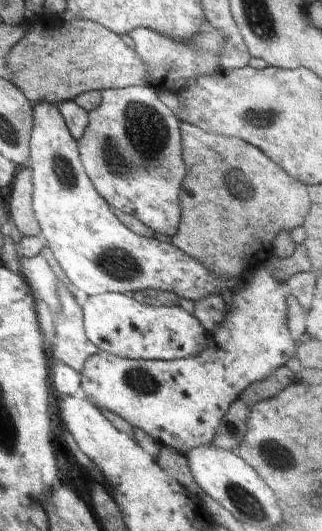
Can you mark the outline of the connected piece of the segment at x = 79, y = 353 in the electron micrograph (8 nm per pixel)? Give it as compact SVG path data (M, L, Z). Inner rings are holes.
M59 284L57 294L61 300L61 312L55 314L57 318L53 322L57 338L53 344L53 356L80 373L83 372L87 358L99 352L100 348L87 338L83 308L69 292L69 288Z

